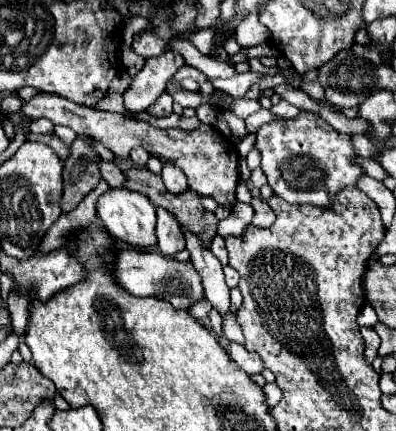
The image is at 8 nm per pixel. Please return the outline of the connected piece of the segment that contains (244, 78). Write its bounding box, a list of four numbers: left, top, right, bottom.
[209,73,264,97]

